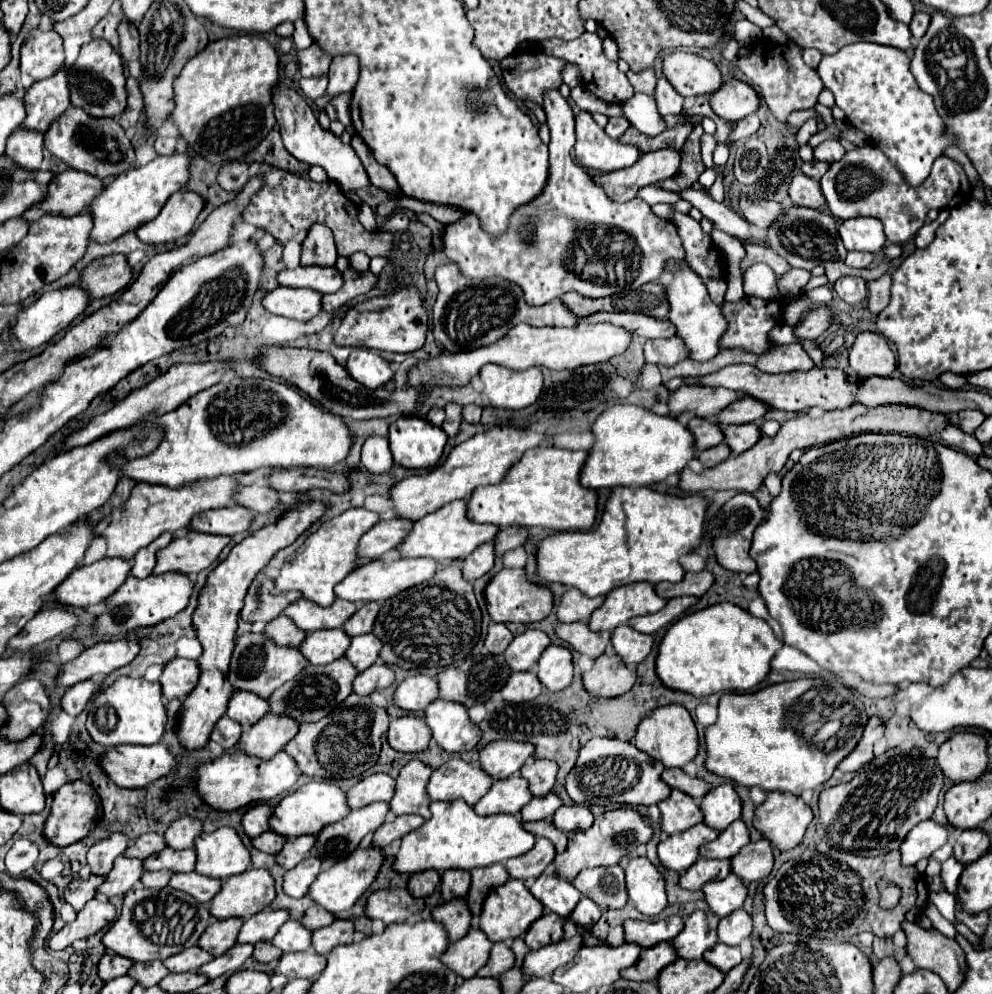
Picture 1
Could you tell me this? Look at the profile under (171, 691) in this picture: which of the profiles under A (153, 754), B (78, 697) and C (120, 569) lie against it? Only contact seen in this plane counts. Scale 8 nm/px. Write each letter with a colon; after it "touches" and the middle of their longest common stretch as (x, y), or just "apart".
A: apart
B: apart
C: apart

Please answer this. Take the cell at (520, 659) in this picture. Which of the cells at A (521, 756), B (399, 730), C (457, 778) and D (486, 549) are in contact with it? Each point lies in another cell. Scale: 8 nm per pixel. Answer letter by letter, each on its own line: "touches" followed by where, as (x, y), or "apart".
A: apart
B: apart
C: apart
D: apart

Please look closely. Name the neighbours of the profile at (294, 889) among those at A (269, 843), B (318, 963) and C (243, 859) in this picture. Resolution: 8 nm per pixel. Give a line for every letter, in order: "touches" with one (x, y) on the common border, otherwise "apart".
A: apart
B: apart
C: apart

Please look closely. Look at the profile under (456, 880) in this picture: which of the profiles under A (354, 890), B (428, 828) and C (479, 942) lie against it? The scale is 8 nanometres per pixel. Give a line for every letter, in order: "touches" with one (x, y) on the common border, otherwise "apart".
A: apart
B: touches (455, 868)
C: apart

